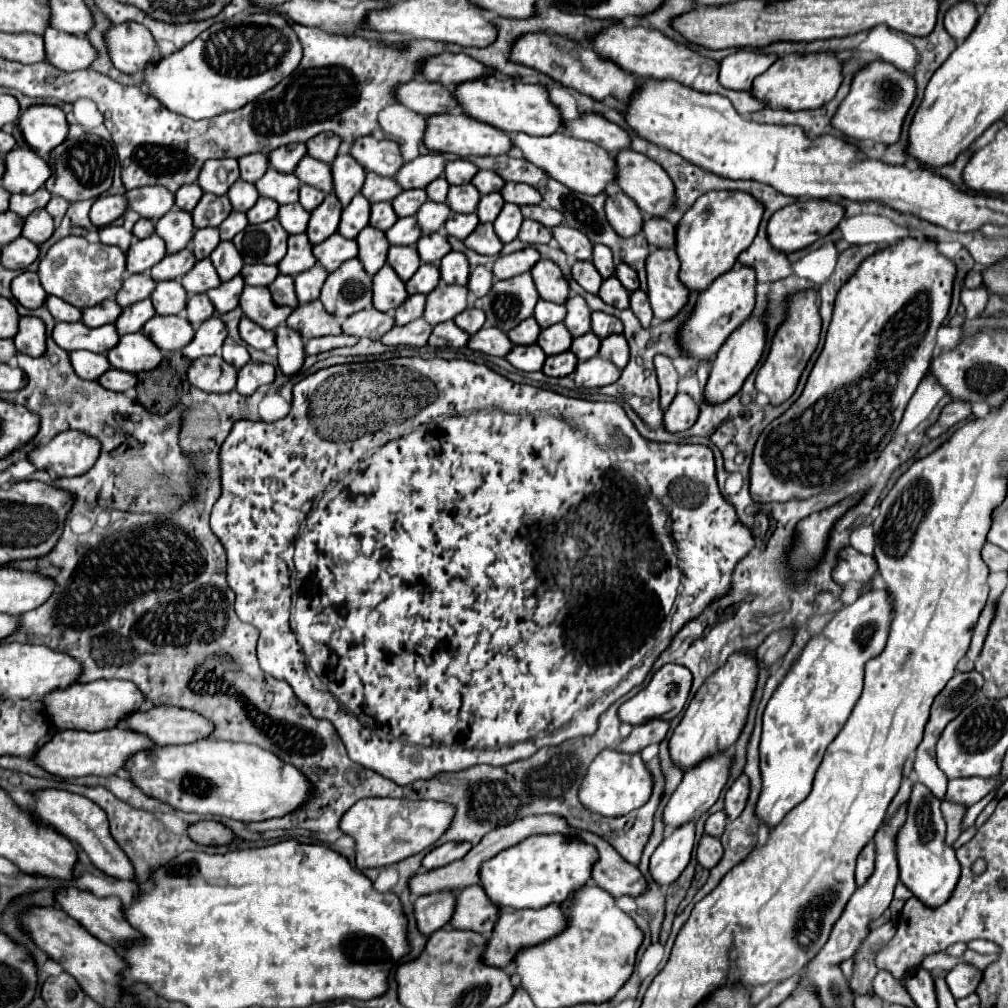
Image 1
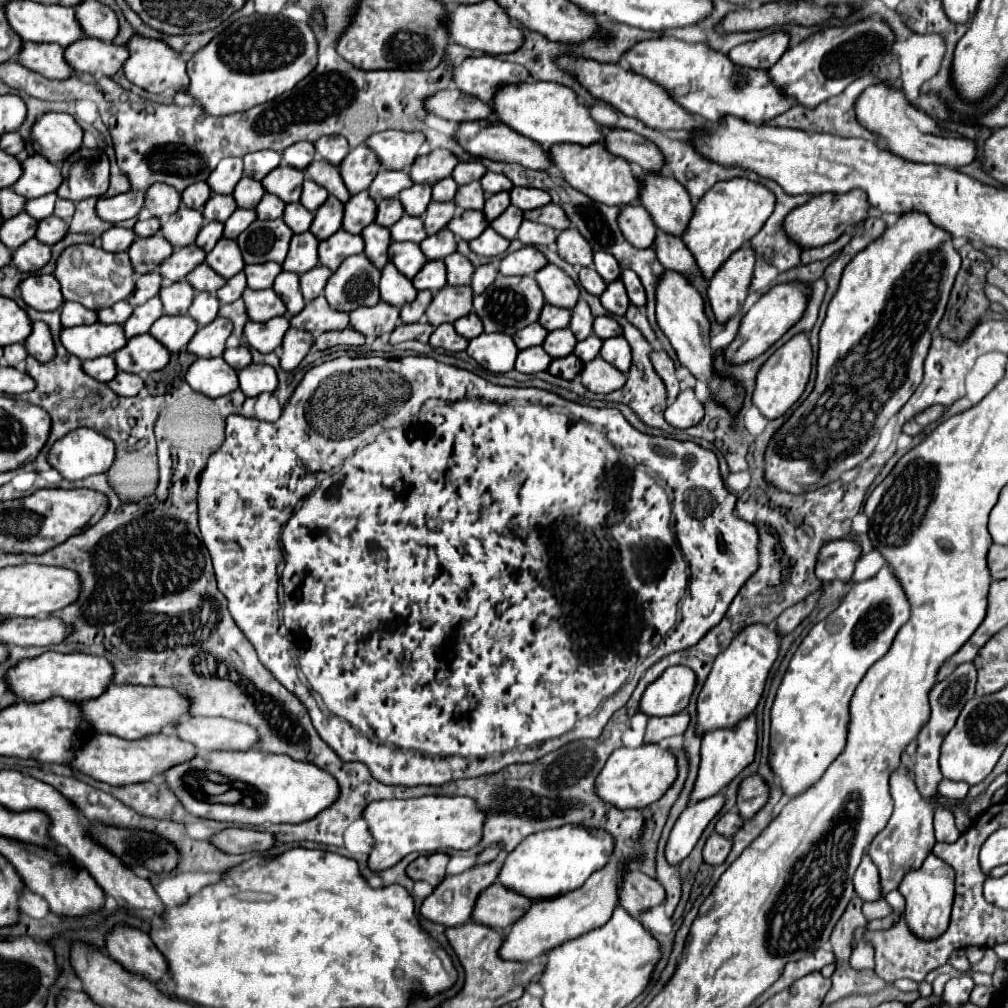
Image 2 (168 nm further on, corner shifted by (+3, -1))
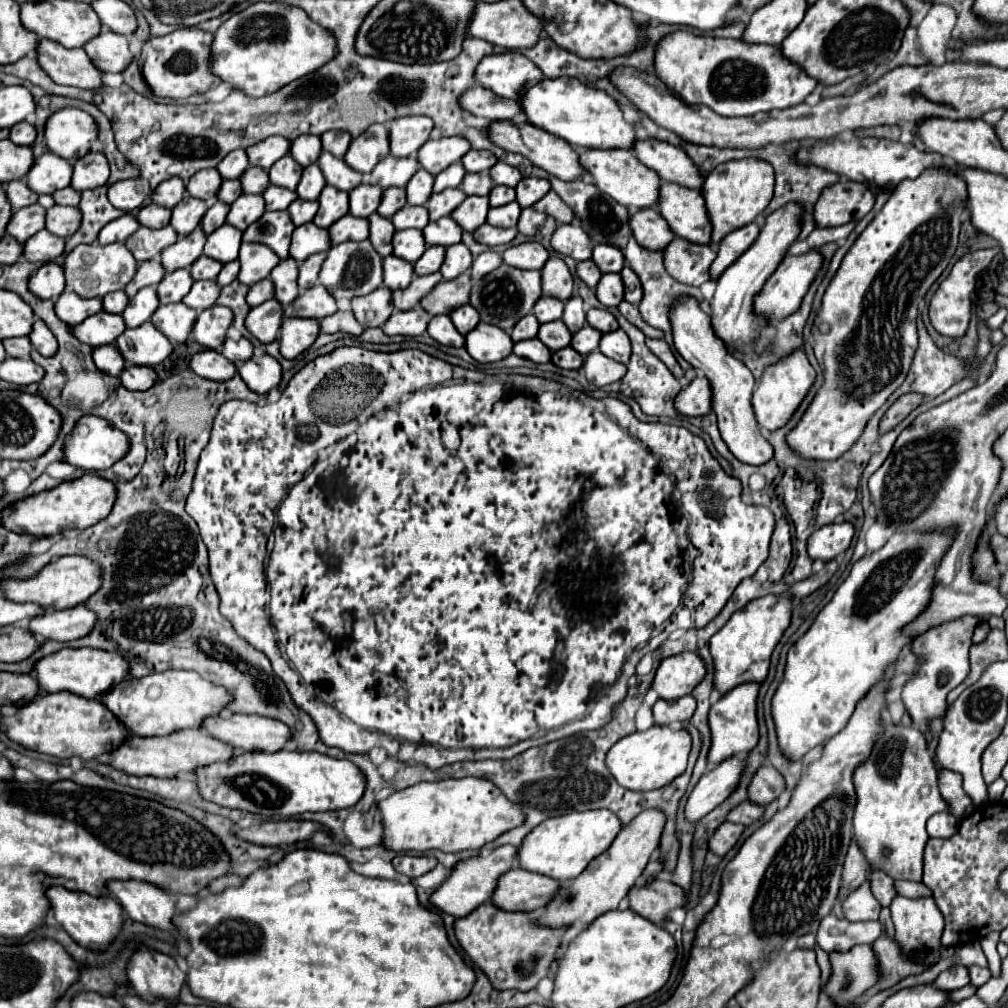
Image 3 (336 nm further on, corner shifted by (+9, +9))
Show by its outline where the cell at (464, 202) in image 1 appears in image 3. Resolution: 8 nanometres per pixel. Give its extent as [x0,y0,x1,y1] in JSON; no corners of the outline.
[460,171,494,195]

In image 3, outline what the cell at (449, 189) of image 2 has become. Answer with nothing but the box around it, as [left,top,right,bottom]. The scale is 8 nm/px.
[434,161,466,193]

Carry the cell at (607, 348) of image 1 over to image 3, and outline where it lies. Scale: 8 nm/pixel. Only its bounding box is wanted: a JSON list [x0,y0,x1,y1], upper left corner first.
[600,329,632,363]

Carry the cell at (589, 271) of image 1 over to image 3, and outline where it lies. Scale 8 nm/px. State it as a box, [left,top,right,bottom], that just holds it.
[576,259,602,289]

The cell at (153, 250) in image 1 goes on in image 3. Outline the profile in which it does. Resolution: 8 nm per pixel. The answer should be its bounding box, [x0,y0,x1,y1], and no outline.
[126,227,178,261]

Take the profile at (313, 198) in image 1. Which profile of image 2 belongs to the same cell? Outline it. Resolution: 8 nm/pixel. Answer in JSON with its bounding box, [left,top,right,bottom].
[300,181,328,211]

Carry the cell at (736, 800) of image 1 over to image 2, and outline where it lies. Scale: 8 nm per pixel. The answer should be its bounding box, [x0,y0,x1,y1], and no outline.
[736,775,768,819]

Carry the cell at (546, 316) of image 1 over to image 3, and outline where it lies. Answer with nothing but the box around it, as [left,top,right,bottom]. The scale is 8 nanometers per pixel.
[534,297,564,323]

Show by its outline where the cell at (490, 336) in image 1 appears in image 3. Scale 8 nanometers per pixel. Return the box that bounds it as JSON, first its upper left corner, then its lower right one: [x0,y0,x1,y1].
[466,323,514,363]

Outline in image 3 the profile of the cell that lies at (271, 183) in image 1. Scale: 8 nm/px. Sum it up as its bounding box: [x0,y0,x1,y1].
[270,155,302,191]

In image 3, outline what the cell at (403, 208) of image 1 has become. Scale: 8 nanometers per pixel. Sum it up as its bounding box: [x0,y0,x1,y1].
[406,169,434,205]

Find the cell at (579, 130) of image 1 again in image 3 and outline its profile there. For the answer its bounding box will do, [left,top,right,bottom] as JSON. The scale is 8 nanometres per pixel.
[634,141,704,189]

